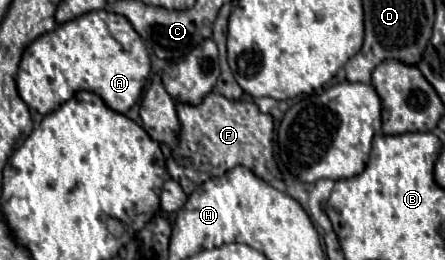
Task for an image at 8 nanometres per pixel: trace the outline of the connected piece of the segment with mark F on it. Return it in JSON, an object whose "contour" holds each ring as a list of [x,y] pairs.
{"contour":[[[209,93],[197,107],[177,103],[177,115],[181,121],[181,143],[177,145],[177,155],[171,155],[167,161],[167,173],[181,183],[187,195],[205,179],[221,177],[237,165],[251,169],[265,181],[283,181],[273,159],[271,115],[261,113],[255,101],[229,101],[219,93]]]}

